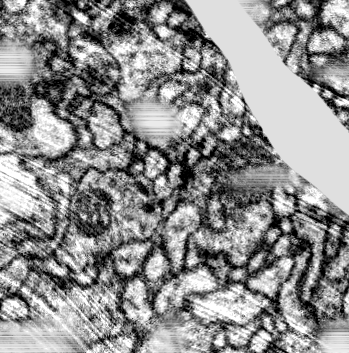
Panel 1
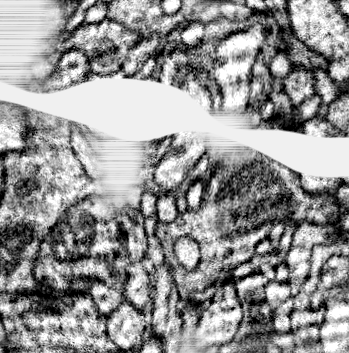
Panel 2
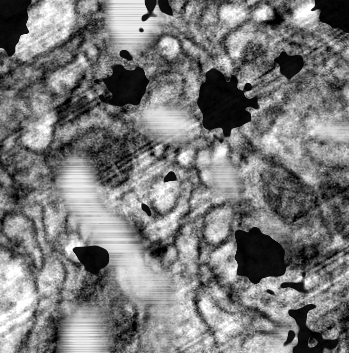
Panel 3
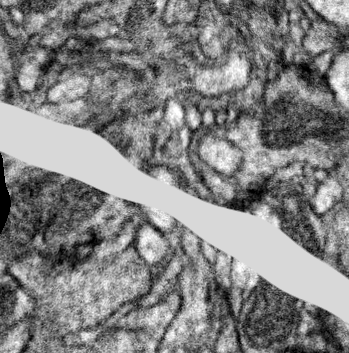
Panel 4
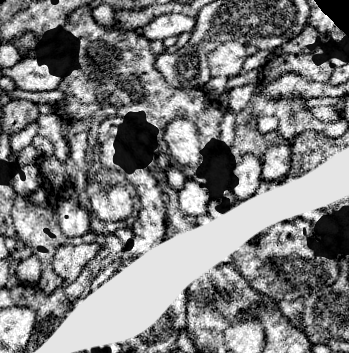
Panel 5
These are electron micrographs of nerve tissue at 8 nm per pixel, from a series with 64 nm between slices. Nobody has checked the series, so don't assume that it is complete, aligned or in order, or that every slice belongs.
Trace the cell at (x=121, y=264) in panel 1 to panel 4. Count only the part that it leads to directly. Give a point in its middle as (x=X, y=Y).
(x=117, y=244)

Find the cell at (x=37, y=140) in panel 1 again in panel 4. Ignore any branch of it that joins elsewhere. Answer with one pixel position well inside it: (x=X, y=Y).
(x=29, y=78)

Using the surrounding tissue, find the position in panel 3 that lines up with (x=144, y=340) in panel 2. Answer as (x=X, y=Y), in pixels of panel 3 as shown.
(x=207, y=278)

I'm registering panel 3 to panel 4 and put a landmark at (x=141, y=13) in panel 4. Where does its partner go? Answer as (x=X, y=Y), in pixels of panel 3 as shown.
(x=251, y=59)

